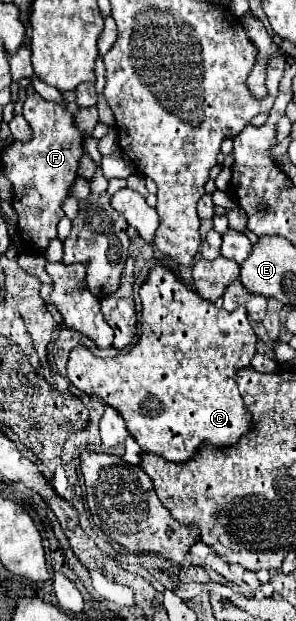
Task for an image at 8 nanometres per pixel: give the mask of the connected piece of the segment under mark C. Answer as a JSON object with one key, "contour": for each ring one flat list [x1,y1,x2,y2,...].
{"contour":[[154,265,140,287,142,301,142,335,128,351,116,359,102,359,92,355,88,347,74,347,68,357,68,379,74,387,88,395,100,397,114,407,126,421,130,435,138,441,142,451,156,453,168,461,188,461,202,443,214,447,234,445,242,433,252,429,252,417,246,411,238,385,236,371,250,367,256,353,256,335,248,321,246,309,226,311,188,289,168,267]]}

